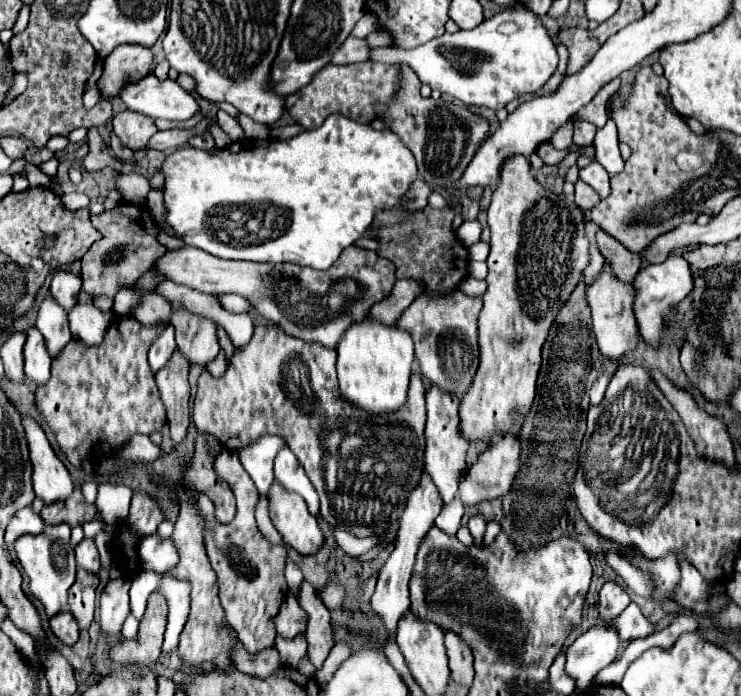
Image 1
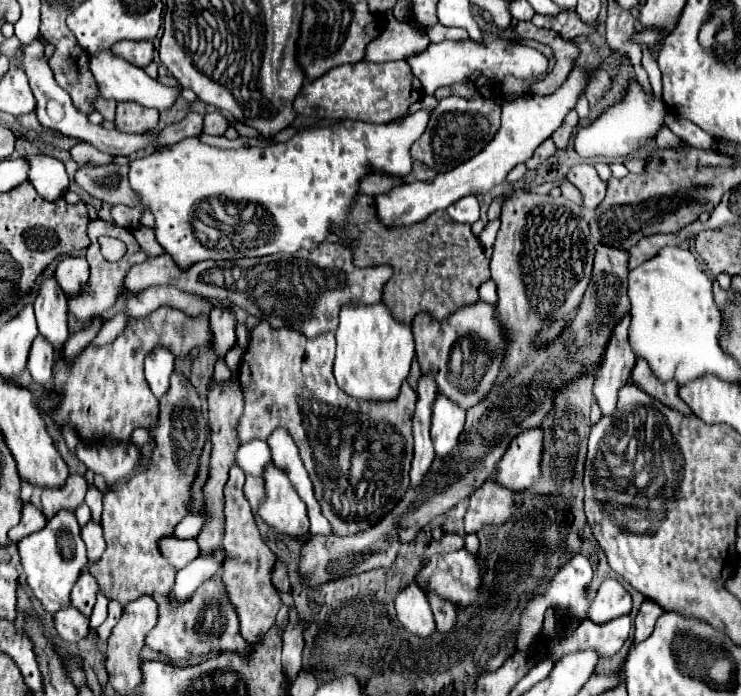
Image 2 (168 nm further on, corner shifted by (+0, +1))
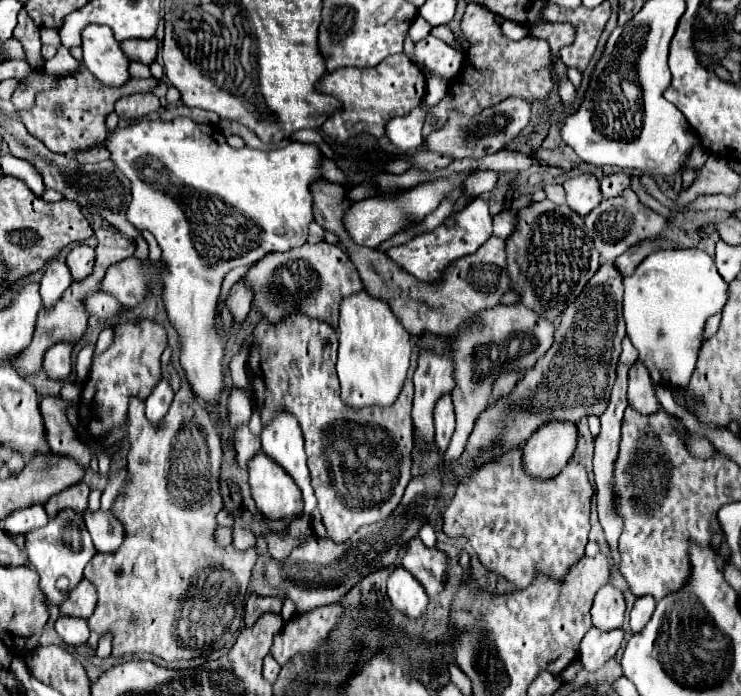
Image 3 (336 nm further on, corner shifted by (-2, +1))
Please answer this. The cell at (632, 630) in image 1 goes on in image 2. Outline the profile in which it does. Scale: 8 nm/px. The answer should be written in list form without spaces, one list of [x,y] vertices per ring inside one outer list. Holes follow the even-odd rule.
[[[620,616],[606,624],[594,624],[592,620],[584,618],[572,636],[564,636],[564,638],[556,636],[552,640],[550,658],[556,662],[568,652],[586,650],[586,648],[598,650],[600,656],[612,656],[624,646],[624,642],[630,636],[630,630],[632,630],[630,616]]]

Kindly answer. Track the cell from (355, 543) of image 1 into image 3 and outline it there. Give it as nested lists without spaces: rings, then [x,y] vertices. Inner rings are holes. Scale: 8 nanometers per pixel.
[[[280,412],[262,428],[262,450],[276,460],[298,484],[304,498],[304,512],[310,514],[316,508],[316,496],[310,486],[310,472],[306,466],[304,438],[298,422],[288,412]]]

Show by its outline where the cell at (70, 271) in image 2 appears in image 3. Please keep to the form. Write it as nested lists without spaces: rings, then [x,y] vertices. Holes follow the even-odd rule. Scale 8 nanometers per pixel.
[[[80,244],[76,248],[70,250],[70,254],[66,256],[66,264],[72,272],[72,278],[76,282],[84,280],[86,276],[92,274],[92,266],[94,266],[94,248],[86,246],[86,244]]]

